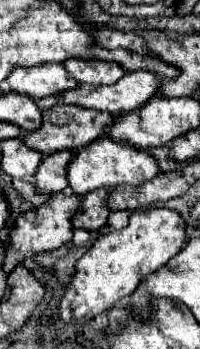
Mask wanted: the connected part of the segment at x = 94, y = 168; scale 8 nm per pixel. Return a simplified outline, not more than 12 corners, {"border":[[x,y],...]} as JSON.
{"border":[[99,138],[67,166],[77,196],[159,174],[151,154]]}

